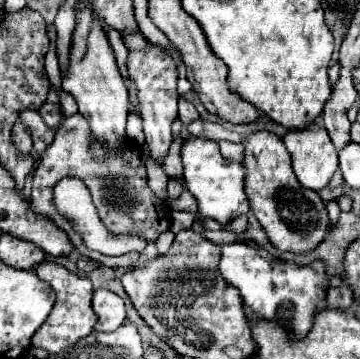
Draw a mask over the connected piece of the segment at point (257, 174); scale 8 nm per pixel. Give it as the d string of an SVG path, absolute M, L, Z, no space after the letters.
M255 132L245 138L245 160L247 170L245 190L251 202L251 210L263 226L269 242L281 252L307 254L313 246L319 246L327 236L329 216L325 202L313 190L307 190L299 184L291 170L291 158L285 144L273 132Z

